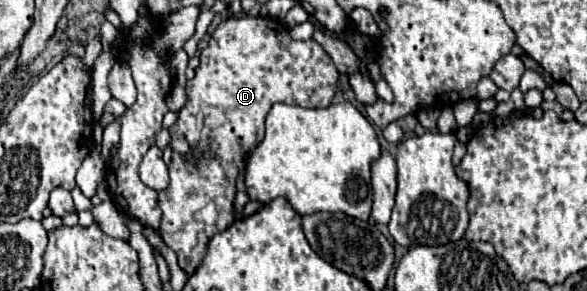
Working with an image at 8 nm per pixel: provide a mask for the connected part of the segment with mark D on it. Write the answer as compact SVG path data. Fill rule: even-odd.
M256 16L256 18L240 18L240 20L234 20L234 18L228 18L226 22L222 22L214 34L210 36L208 40L208 46L200 52L200 66L196 68L196 76L192 80L188 80L186 84L186 96L188 96L188 102L186 106L178 112L178 120L174 126L170 126L170 148L172 148L172 162L170 162L170 184L166 190L160 192L160 210L162 210L162 224L160 224L160 236L164 240L164 244L168 248L172 248L178 256L178 264L184 272L194 272L200 264L200 260L206 256L206 248L208 248L208 240L212 236L216 236L218 232L222 232L224 228L228 228L228 224L234 222L234 214L232 214L232 208L234 208L234 194L236 194L236 178L238 174L244 170L244 158L246 154L264 138L264 118L270 110L272 104L276 102L284 102L284 104L298 104L298 106L304 106L304 108L326 108L334 94L337 92L338 82L338 70L336 66L332 64L330 56L322 50L322 46L316 42L316 40L292 40L290 32L288 32L288 26L280 20L272 20L272 18L262 18L262 16Z

